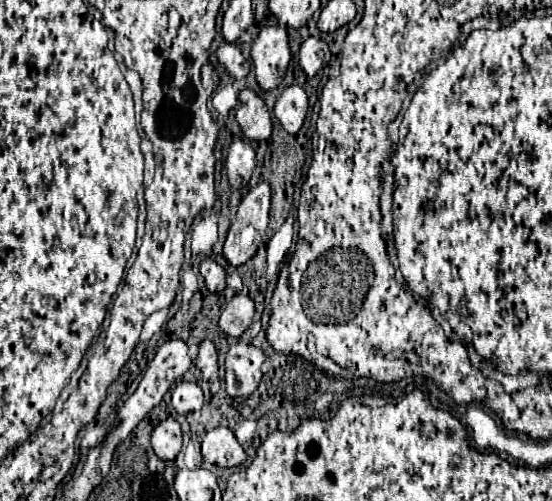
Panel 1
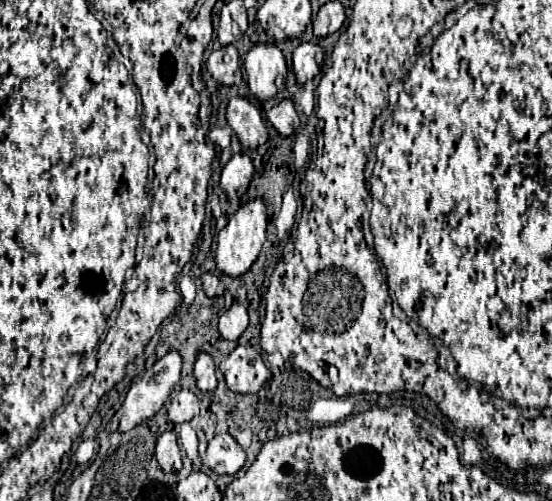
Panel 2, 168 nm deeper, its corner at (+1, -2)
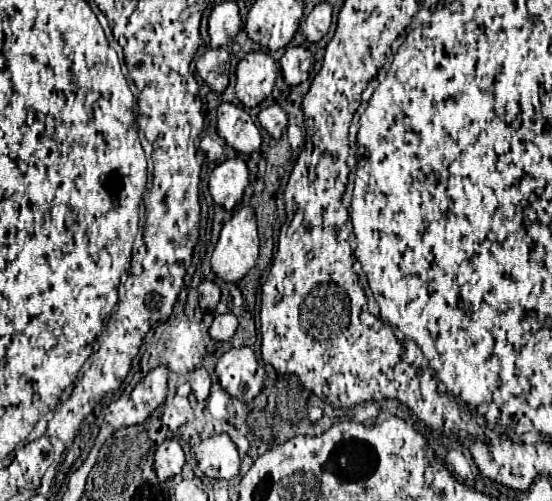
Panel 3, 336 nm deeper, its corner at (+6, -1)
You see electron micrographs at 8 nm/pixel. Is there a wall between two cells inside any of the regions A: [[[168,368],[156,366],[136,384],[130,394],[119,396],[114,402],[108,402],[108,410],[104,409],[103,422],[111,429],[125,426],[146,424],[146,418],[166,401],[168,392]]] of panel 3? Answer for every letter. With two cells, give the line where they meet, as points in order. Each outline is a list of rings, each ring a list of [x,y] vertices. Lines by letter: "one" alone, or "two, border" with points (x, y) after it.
A: one

